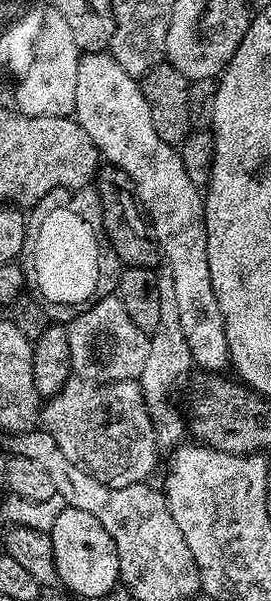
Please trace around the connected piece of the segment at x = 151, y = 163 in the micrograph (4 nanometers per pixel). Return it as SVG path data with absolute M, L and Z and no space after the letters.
M86 51L79 61L79 74L75 80L75 105L73 115L77 124L101 152L106 164L113 164L127 173L138 191L138 199L145 208L153 239L160 247L164 262L171 269L175 281L175 301L179 304L179 325L183 325L183 337L193 354L193 362L202 371L221 373L230 366L229 346L225 336L223 313L211 285L211 265L207 265L207 229L205 228L205 201L202 192L187 177L183 169L180 150L174 144L163 141L151 125L151 109L147 109L147 97L143 97L141 84L119 65L112 55L103 51Z

